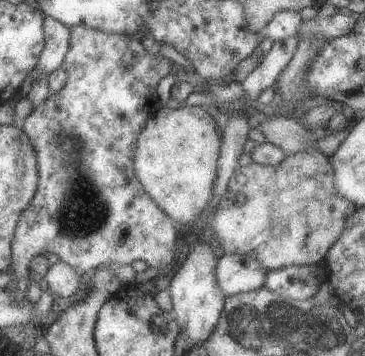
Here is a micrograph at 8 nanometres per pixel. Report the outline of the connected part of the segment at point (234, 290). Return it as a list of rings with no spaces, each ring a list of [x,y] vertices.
[[[225,254],[218,264],[218,284],[227,297],[234,297],[265,288],[270,272],[254,256]]]

